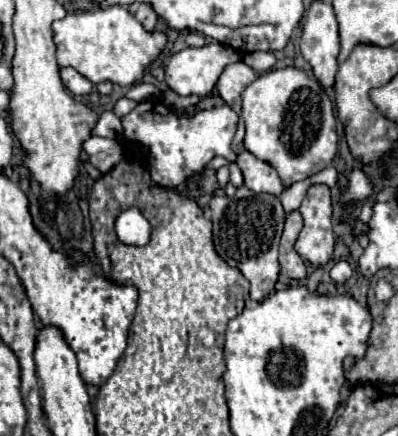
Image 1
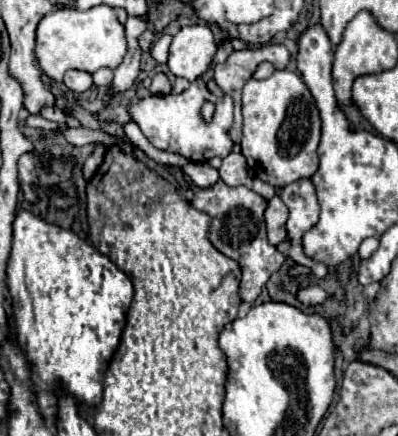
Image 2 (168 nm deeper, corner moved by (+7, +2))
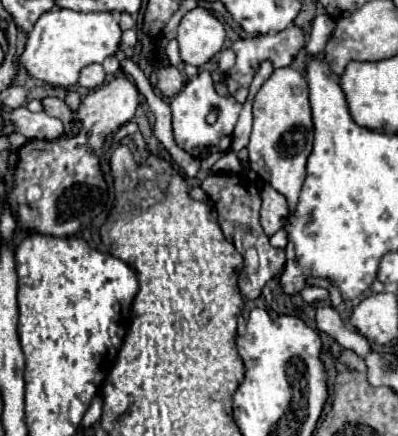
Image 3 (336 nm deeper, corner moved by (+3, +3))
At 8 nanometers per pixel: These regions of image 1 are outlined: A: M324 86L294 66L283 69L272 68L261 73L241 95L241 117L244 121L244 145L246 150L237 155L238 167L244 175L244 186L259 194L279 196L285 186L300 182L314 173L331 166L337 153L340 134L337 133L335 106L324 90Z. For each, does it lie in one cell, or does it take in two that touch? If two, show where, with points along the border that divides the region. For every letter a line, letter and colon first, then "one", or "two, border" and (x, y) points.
A: two, border (246, 150), (249, 150), (260, 160), (267, 162), (285, 185)

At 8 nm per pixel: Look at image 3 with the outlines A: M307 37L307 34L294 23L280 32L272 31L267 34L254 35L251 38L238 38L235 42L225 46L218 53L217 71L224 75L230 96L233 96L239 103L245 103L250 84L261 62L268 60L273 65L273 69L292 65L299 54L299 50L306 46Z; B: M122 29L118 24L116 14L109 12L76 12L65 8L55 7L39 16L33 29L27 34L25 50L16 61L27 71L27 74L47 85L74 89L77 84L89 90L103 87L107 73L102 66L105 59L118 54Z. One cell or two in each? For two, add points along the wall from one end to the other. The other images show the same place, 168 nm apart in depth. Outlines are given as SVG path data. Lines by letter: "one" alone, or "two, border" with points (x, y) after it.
A: two, border (228, 44), (234, 51), (235, 60), (223, 74)
B: two, border (101, 63), (89, 63), (83, 67), (79, 72), (78, 83)

